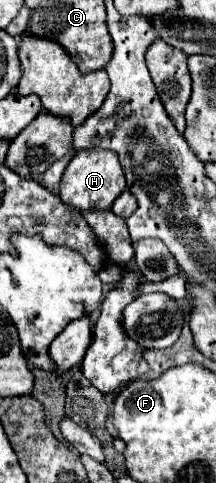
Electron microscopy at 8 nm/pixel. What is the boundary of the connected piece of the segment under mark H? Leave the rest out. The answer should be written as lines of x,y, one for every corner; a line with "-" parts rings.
80,150
70,160
62,182
60,198
64,204
70,204
76,210
108,210
112,202
124,192
126,178
118,162
118,154
112,150

